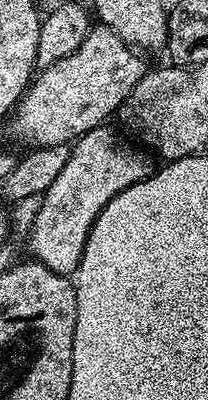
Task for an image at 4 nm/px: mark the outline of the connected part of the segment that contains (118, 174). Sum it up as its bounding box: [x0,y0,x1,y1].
[26,124,156,276]

